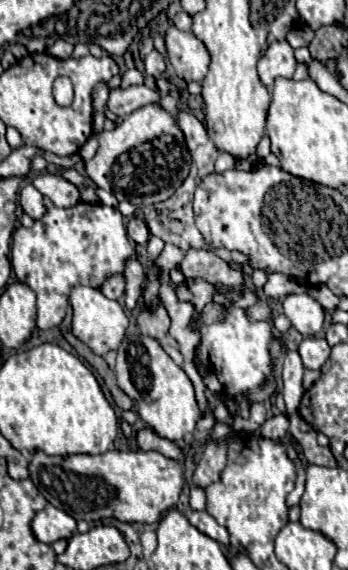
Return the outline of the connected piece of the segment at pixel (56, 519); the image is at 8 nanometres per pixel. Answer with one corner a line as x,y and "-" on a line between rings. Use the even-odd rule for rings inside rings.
46,505
40,513
36,513
30,529
38,541
52,545
58,539
70,539
76,531
76,521
54,505

